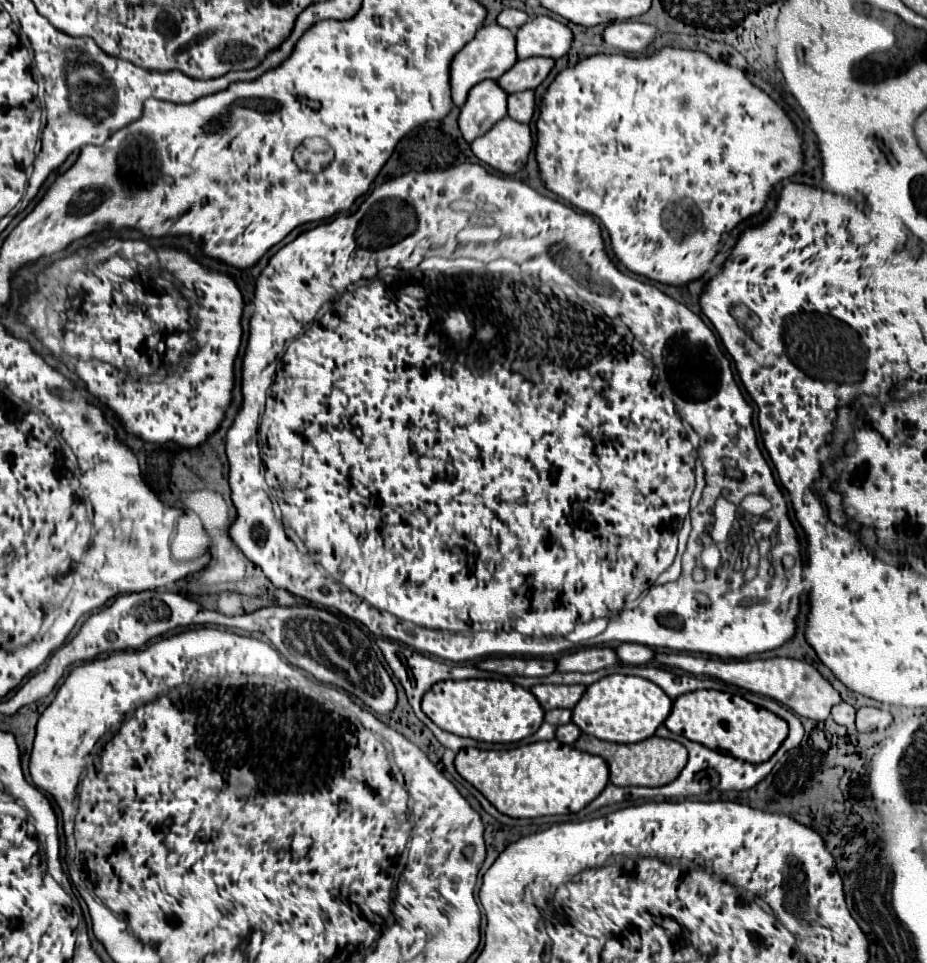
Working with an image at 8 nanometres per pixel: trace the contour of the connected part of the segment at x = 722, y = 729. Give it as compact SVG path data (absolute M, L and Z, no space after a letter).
M714 689L692 691L674 699L672 711L666 717L664 725L672 733L684 735L686 739L702 743L708 749L714 749L732 757L740 757L742 761L750 761L750 763L768 761L788 735L788 725L778 715L770 713L764 707L752 705L740 695L730 695L730 693L714 691Z

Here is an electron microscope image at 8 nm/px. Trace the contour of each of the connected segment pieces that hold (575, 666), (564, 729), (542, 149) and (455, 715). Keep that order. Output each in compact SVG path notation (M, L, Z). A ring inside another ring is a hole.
M588 647L588 649L578 649L574 653L564 653L562 657L556 659L556 671L560 673L570 673L570 671L580 671L580 673L592 673L598 669L604 669L608 665L616 663L616 653L610 647Z
M566 723L566 725L556 727L556 741L560 741L560 743L572 745L578 737L580 737L580 729L574 723Z
M662 47L648 57L630 57L630 55L592 55L576 63L574 67L566 67L556 75L552 85L544 91L540 103L540 115L536 121L536 161L540 167L540 179L544 187L558 197L562 197L572 207L586 211L598 217L610 233L612 249L616 257L622 261L626 269L633 274L646 277L650 281L658 281L664 285L686 287L694 279L706 275L706 271L721 260L726 247L722 237L733 233L746 219L760 215L770 199L774 187L796 173L802 171L804 165L804 137L796 129L794 121L788 113L778 105L766 91L756 87L744 69L732 67L726 61L716 61L704 51L690 51L680 47Z
M508 679L440 681L422 697L422 711L444 731L488 743L516 743L538 731L544 711L536 697Z

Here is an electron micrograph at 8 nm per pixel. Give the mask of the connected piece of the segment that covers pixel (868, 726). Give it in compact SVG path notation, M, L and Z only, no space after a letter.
M860 707L856 711L856 729L874 731L876 729L876 707Z

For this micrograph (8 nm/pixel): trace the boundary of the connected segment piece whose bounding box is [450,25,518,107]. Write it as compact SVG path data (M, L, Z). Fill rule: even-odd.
M486 25L476 31L476 37L464 45L462 51L458 51L450 63L450 87L452 87L452 101L456 107L462 107L466 103L468 91L478 85L484 79L498 79L502 73L506 73L516 63L516 39L514 35L498 25Z

